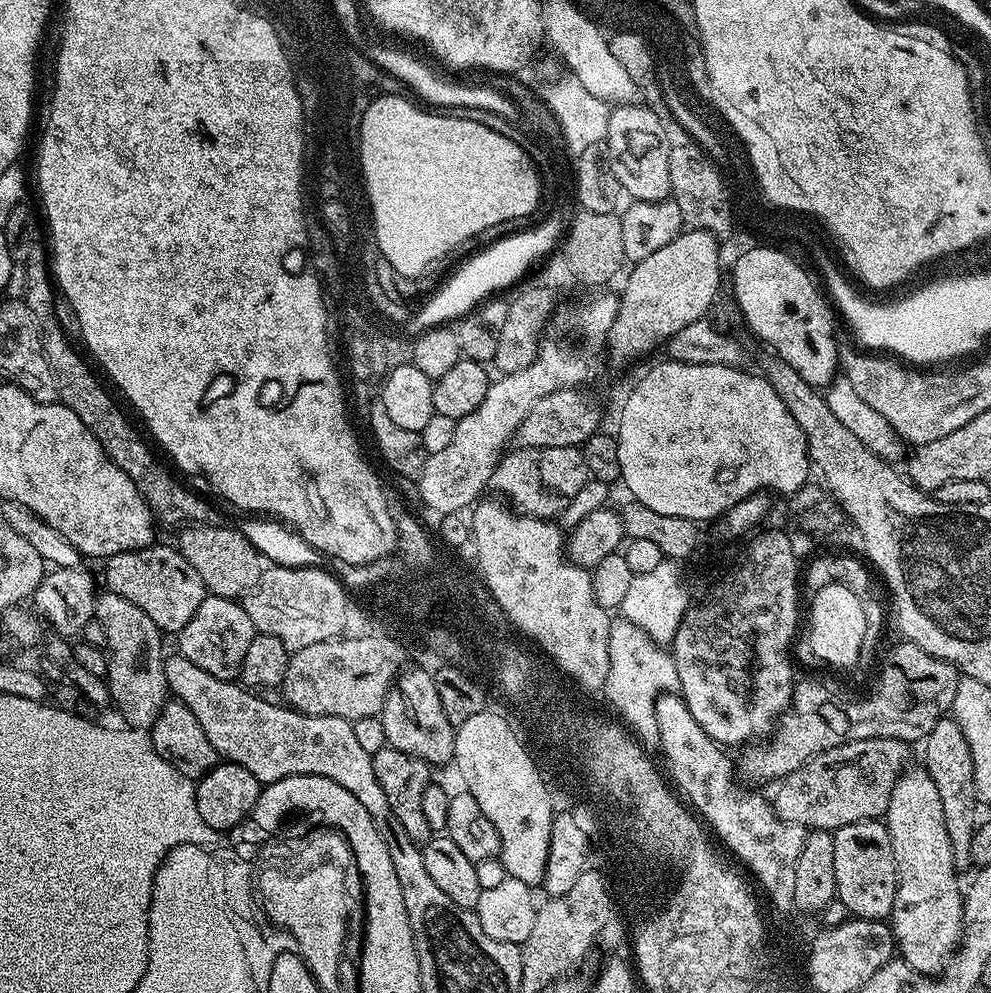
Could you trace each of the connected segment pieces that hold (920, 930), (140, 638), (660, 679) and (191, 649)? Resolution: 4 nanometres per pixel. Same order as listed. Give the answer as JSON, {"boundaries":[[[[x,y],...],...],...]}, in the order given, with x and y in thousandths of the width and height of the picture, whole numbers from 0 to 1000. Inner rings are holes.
{"boundaries":[[[[920,771],[908,778],[898,800],[894,829],[904,869],[904,903],[898,923],[902,951],[906,956],[907,966],[921,979],[943,984],[968,952],[973,938],[973,903],[971,890],[969,894],[968,888],[965,887],[967,875],[962,866],[959,840],[955,840],[955,824],[951,824],[951,807],[947,805],[942,783],[938,783],[938,779],[931,772]]],[[[108,594],[102,595],[97,601],[95,622],[103,626],[103,635],[107,638],[104,654],[109,663],[107,688],[112,712],[121,716],[130,734],[152,734],[153,728],[172,704],[165,674],[166,662],[161,661],[166,641],[151,618],[135,610],[135,606]]],[[[631,622],[618,624],[616,634],[616,675],[612,698],[614,705],[630,720],[629,728],[647,746],[662,745],[662,703],[685,694],[686,684],[677,656],[671,655],[644,630]]],[[[210,598],[207,599],[204,610],[200,610],[196,622],[192,622],[192,626],[188,626],[186,633],[181,636],[180,657],[181,660],[192,663],[200,675],[208,675],[208,679],[216,679],[216,683],[234,687],[241,682],[244,663],[248,663],[248,655],[259,638],[245,607],[229,604],[227,600]]]]}

